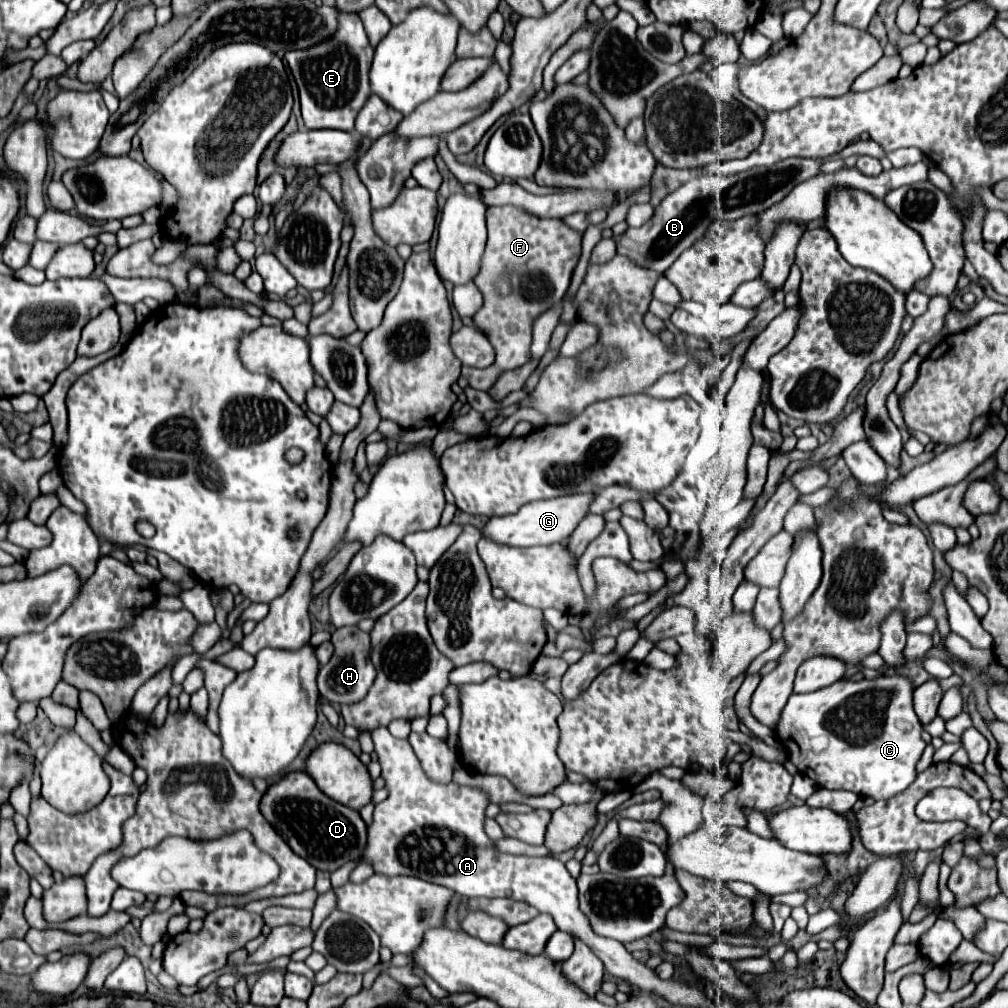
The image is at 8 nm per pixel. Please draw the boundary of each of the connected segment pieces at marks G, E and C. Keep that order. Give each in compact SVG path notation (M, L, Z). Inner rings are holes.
M575 493L575 495L561 495L547 501L533 501L523 505L517 513L505 515L505 517L491 517L485 529L481 531L485 537L491 537L497 543L511 545L511 547L533 547L533 545L551 545L567 539L575 527L579 525L579 519L583 519L589 511L591 501L595 499L595 493Z
M359 15L339 19L339 31L329 41L307 51L289 51L285 61L295 77L301 97L301 113L307 129L353 131L353 123L365 101L371 97L369 67L373 49Z
M895 673L859 681L841 679L819 691L793 693L781 713L777 737L785 745L785 751L797 765L799 773L809 775L819 787L845 789L861 797L871 797L875 801L889 799L907 789L915 779L915 763L925 749L925 741L921 739L923 725L913 711L913 691L915 685L911 677Z

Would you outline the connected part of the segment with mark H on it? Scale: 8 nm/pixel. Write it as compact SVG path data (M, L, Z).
M341 627L341 629L335 629L331 643L335 645L335 653L333 653L331 661L327 665L323 665L319 671L319 677L317 677L319 693L331 705L357 703L367 695L369 687L375 681L375 667L369 659L369 647L371 647L369 633L363 633L357 627Z

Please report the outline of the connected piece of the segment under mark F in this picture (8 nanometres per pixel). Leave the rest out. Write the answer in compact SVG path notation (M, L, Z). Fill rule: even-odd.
M513 205L487 207L485 223L489 233L487 247L481 259L481 271L473 281L479 291L483 291L485 305L473 319L485 331L497 353L497 359L489 369L463 367L461 371L469 385L481 391L487 391L497 381L499 373L507 369L519 369L521 365L531 361L533 323L541 313L559 305L565 297L573 269L581 255L583 237L583 233L565 225L563 219L537 217ZM503 275L509 275L511 279L509 295L499 295L499 291L495 291L495 285Z

